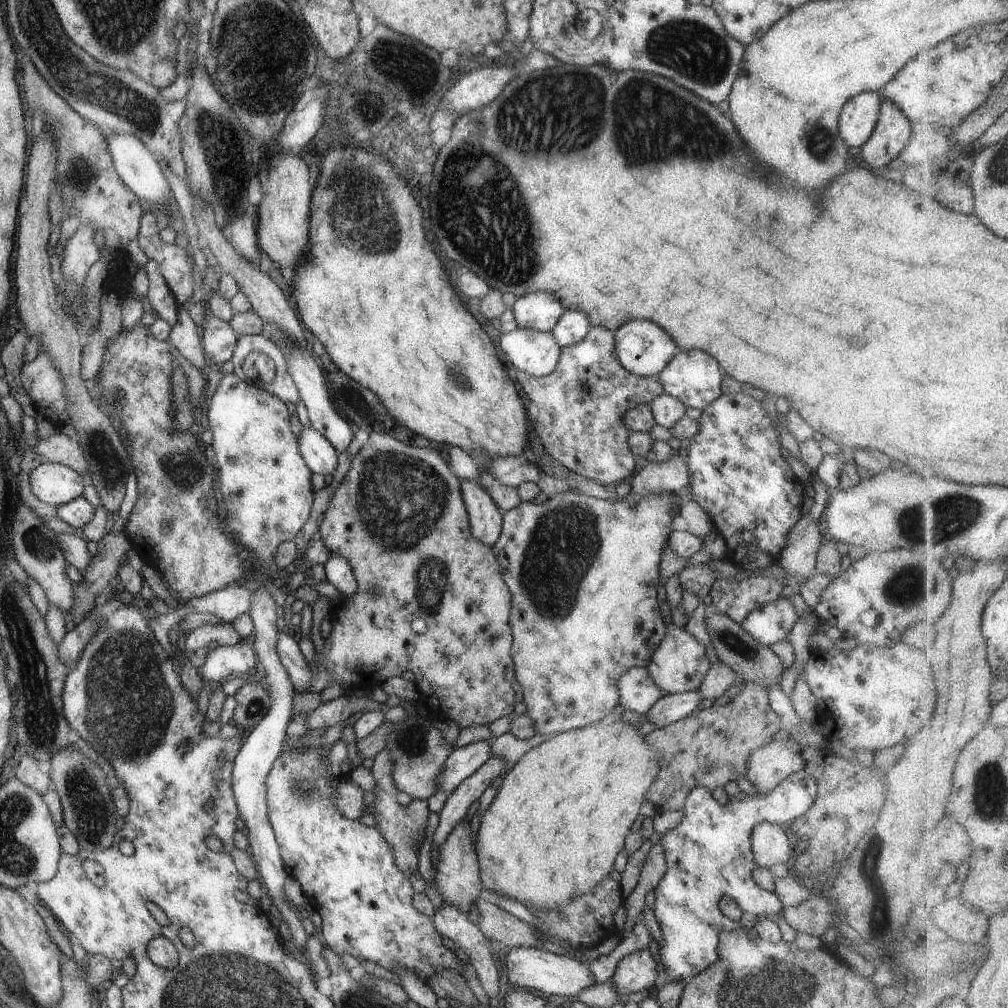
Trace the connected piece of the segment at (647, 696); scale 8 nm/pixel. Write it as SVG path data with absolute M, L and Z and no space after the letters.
M631 667L617 681L618 704L624 710L646 714L647 710L664 694L645 667Z

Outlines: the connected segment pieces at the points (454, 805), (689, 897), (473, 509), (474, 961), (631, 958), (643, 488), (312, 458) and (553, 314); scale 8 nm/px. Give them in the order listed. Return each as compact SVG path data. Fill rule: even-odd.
M491 755L473 774L465 777L447 796L447 800L443 805L440 813L438 814L438 826L432 837L432 844L436 846L436 852L438 854L438 848L440 844L445 840L445 837L452 831L453 825L457 824L459 820L465 817L467 809L473 801L477 800L481 796L481 793L490 785L490 783L500 775L503 776L505 772L509 770L506 765L505 759L497 755Z
M805 770L789 773L765 793L757 791L753 796L743 796L743 793L738 792L735 798L729 798L725 806L719 805L711 797L710 790L705 787L695 787L689 791L681 808L684 814L681 822L675 828L654 837L663 847L666 860L665 874L652 890L655 894L652 911L661 933L657 952L667 976L671 976L675 981L685 982L715 962L718 957L716 950L721 929L726 931L734 931L741 927L752 929L757 919L779 917L783 906L776 894L758 888L750 874L751 870L756 868L751 852L751 827L761 821L786 826L807 812L815 800L815 794L817 794L815 780ZM722 895L729 896L737 903L741 911L739 920L729 920L719 911L717 902Z
M461 479L460 489L472 537L481 544L491 547L501 530L501 510L478 480Z
M442 903L440 908L434 910L432 916L433 926L435 930L445 938L449 938L451 942L459 947L468 958L468 962L475 969L476 977L478 978L482 989L486 996L497 998L497 987L500 985L497 981L498 969L498 950L492 945L490 940L481 932L481 929L473 922L469 921L467 914L461 912L453 905Z
M648 948L634 951L616 963L612 977L609 979L614 985L616 1002L621 995L651 989L656 978L655 962L650 956Z
M674 451L661 462L649 462L639 470L630 481L630 492L634 499L643 495L651 496L659 493L674 493L681 486L688 484L686 462L678 451Z
M313 427L301 430L298 449L311 472L326 475L335 470L338 452Z
M535 291L517 297L511 309L517 327L536 331L551 331L564 311L557 298L545 291Z

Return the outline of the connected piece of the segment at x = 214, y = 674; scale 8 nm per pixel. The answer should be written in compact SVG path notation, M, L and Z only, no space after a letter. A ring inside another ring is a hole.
M248 635L233 645L217 645L197 669L199 676L207 682L219 682L229 674L244 676L252 672L256 659L251 646L253 639L253 635Z

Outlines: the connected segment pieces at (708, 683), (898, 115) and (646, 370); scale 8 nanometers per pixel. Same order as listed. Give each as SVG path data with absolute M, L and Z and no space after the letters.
M719 661L711 663L697 690L702 698L715 700L734 683L743 683L743 680L731 667Z
M879 98L875 126L859 154L871 168L895 167L898 154L910 140L910 120L890 100Z
M629 320L620 324L613 332L614 353L620 365L631 374L648 377L658 374L660 370L677 354L677 346L673 340L653 322L649 320Z

